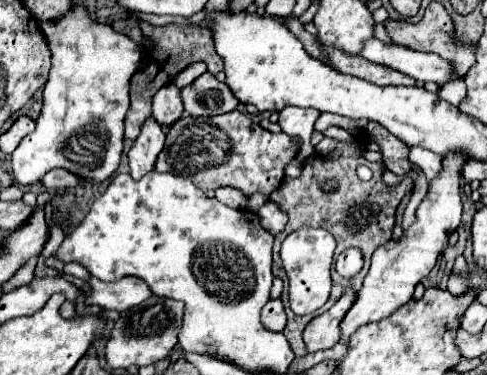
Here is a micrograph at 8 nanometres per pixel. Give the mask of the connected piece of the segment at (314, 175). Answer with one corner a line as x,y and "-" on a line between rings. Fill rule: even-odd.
353,140
353,142
339,142
337,148
329,156
325,156
325,158
317,156
315,162
303,166
303,172
301,172
299,178
285,178
281,188
271,194
271,200
275,200
289,214
289,222
287,222
285,230
275,236
275,246
273,246
273,272
275,272
275,276
281,276
283,282
287,282
287,276
285,276
285,268
281,264
281,258
279,258
279,248
281,248
281,242
291,232
295,232
299,226
325,228
327,232
331,232
337,238
335,254
341,254
343,250
347,250
351,246
359,246
363,250
365,268
357,276
341,278
333,270
333,292
331,292
329,302
325,306
333,306
339,300
339,296
343,294
345,288
353,288
353,290
361,288
363,278
365,278
367,268
369,268
371,254
379,246
383,246
383,244
387,244
391,240
393,224
395,224
395,210
401,204
403,196
407,196
413,190
413,180
411,178
403,178
403,182
393,186
393,188
383,186
381,184
381,164
369,162
359,152
361,152
361,144
357,140
-
359,164
365,164
365,166
369,166
373,170
373,178
369,182
359,180
359,176
355,174
355,168
-
329,180
337,180
337,184
339,182
353,182
353,198
337,192
337,188
329,190
329,192
323,190
323,184
329,182

